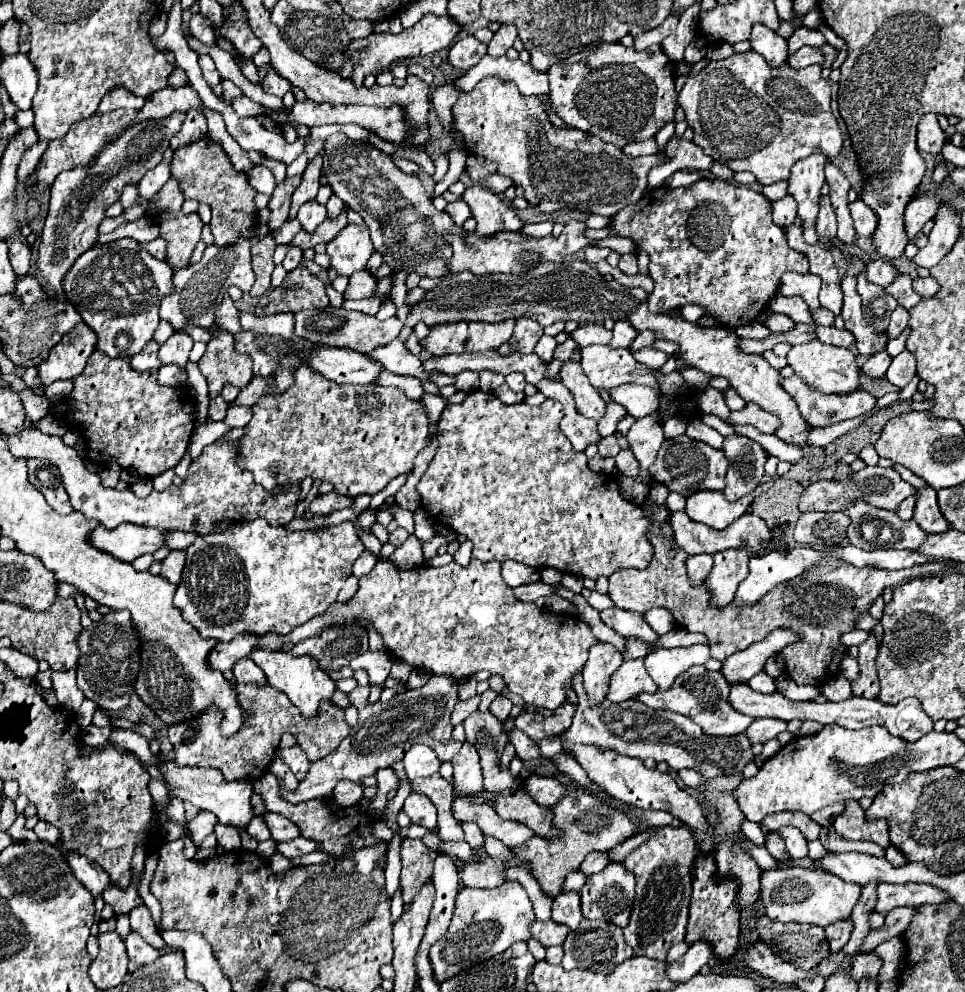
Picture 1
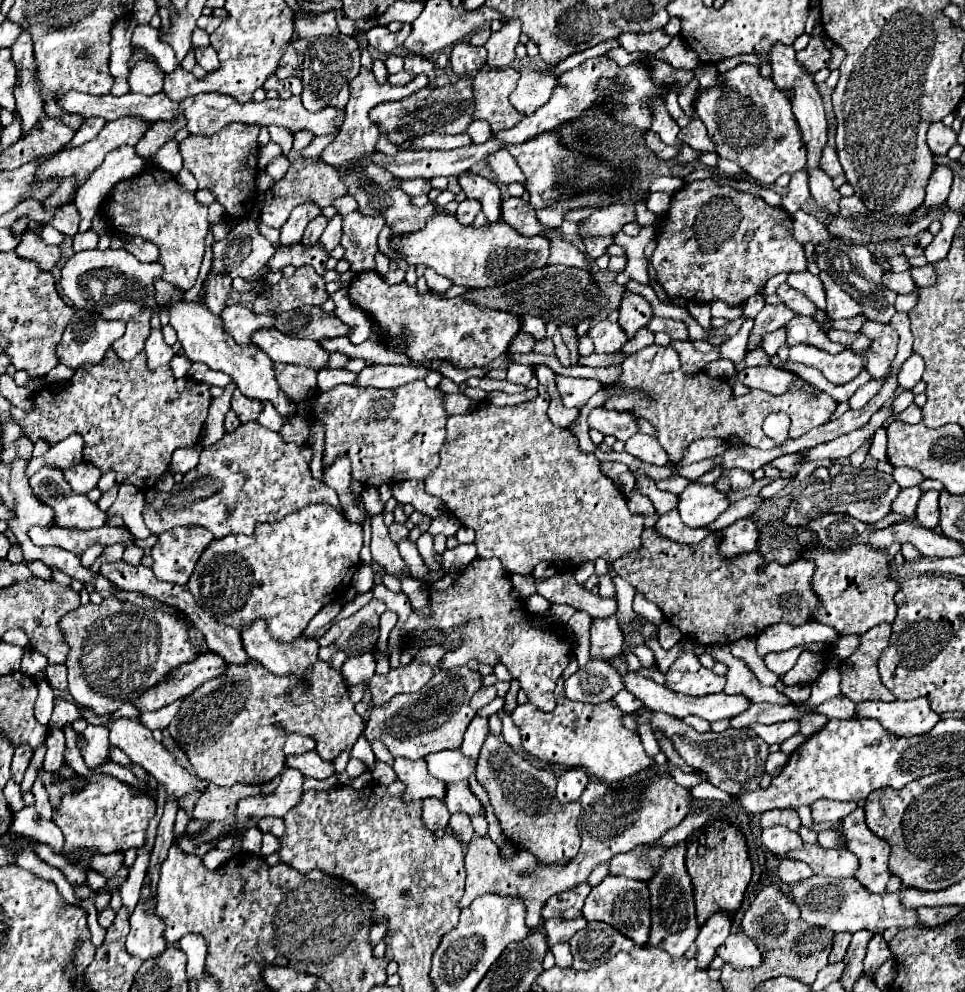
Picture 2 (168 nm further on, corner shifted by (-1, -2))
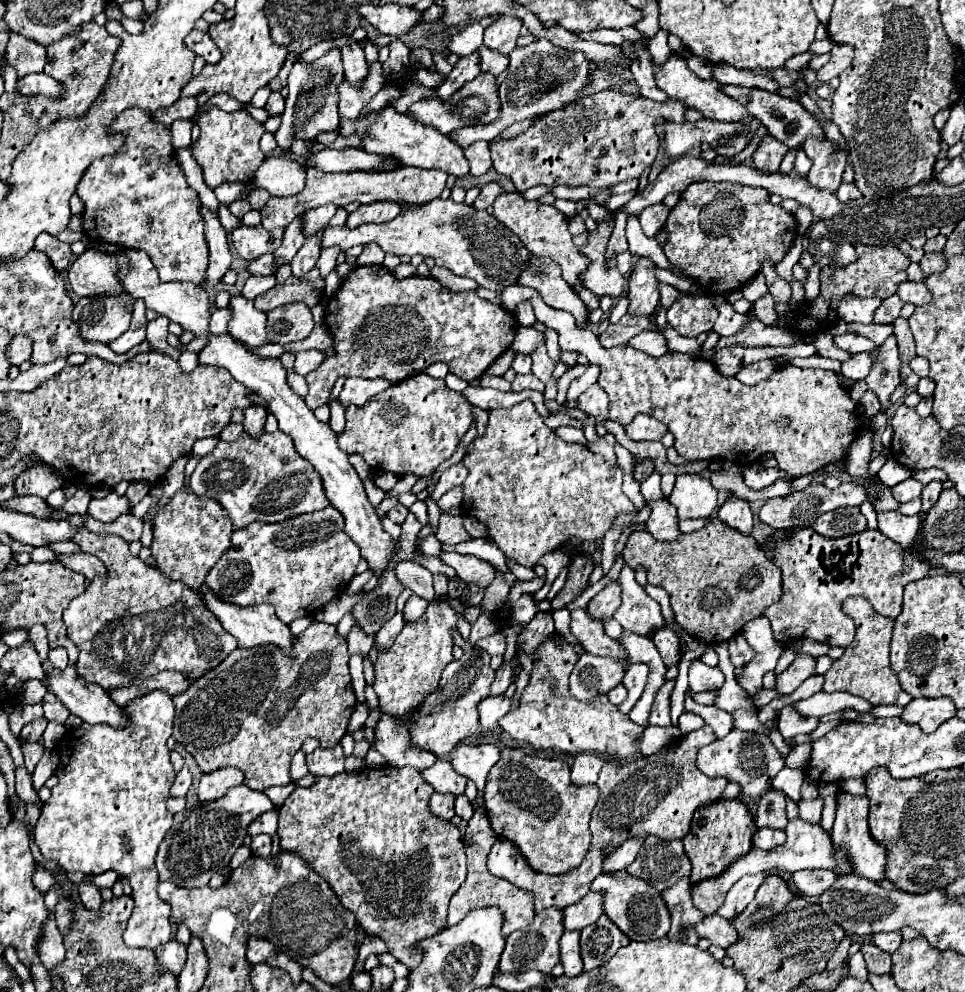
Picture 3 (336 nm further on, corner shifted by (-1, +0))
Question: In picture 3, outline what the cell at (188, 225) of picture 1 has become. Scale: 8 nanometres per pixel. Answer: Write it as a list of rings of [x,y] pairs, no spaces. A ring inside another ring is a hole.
[[[130,109],[112,123],[112,129],[128,133],[128,141],[124,143],[124,149],[120,149],[120,153],[104,161],[96,161],[96,165],[92,165],[92,169],[84,173],[84,181],[80,181],[76,189],[86,205],[82,227],[92,241],[108,241],[112,245],[120,243],[120,247],[126,249],[146,251],[158,269],[160,281],[202,283],[208,265],[208,243],[204,235],[204,219],[200,215],[200,197],[194,189],[190,189],[178,165],[176,153],[170,143],[170,129],[152,123],[150,117],[152,115],[144,113],[142,109]]]

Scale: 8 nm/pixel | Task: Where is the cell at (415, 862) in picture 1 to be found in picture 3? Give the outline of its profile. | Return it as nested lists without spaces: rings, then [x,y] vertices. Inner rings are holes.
[[[366,767],[358,773],[316,777],[312,787],[296,787],[278,811],[280,849],[300,855],[312,871],[320,873],[332,885],[342,905],[356,913],[362,929],[368,935],[380,937],[388,953],[410,971],[416,969],[424,957],[418,943],[446,927],[448,903],[466,879],[466,855],[460,843],[460,831],[450,821],[440,821],[428,813],[432,793],[432,785],[428,785],[416,769]]]

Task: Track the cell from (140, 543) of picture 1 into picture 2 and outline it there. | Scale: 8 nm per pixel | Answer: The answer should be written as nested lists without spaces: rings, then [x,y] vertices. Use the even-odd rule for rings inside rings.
[[[32,527],[28,531],[28,537],[32,539],[34,545],[56,545],[60,549],[66,549],[74,555],[82,555],[88,547],[92,545],[114,545],[114,543],[124,543],[124,547],[134,545],[132,543],[132,533],[114,527],[98,527],[98,529],[66,529],[66,527]]]

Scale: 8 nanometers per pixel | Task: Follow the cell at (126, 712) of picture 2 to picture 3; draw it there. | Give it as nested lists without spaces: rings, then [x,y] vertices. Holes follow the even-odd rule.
[[[152,691],[132,701],[126,707],[126,713],[130,713],[130,723],[124,729],[82,723],[78,729],[70,729],[70,733],[66,731],[64,739],[58,743],[60,767],[56,775],[60,783],[52,789],[52,797],[42,807],[42,815],[34,829],[34,841],[46,859],[60,863],[68,873],[82,871],[86,875],[98,875],[106,869],[112,869],[118,875],[126,875],[132,885],[134,911],[124,931],[124,943],[128,947],[156,949],[172,939],[170,905],[156,893],[158,871],[154,859],[160,841],[172,825],[166,799],[170,797],[168,791],[174,783],[176,771],[168,757],[166,739],[172,735],[174,703],[168,695]]]

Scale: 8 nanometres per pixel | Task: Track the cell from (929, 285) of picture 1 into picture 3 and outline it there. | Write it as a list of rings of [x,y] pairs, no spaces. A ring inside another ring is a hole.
[[[932,253],[932,255],[924,255],[920,261],[920,267],[924,271],[924,277],[932,275],[932,273],[940,273],[946,269],[946,261],[942,253]]]

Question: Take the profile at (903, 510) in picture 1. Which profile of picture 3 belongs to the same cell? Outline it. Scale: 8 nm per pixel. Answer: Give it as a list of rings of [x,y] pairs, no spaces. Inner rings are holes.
[[[906,479],[906,481],[892,487],[892,495],[900,503],[906,503],[906,501],[920,497],[920,493],[922,493],[922,483],[916,479]]]

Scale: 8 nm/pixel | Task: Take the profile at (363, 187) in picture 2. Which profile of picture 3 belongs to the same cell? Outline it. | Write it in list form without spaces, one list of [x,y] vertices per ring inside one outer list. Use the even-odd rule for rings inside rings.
[[[352,41],[350,45],[342,47],[342,61],[344,61],[344,73],[346,81],[354,87],[362,87],[366,75],[368,75],[368,63],[364,59],[364,49]]]

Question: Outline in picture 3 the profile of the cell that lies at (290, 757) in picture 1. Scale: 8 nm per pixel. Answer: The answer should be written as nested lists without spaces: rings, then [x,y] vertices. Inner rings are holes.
[[[336,745],[334,749],[314,749],[310,755],[306,755],[306,765],[312,775],[334,777],[338,773],[344,773],[342,747]]]

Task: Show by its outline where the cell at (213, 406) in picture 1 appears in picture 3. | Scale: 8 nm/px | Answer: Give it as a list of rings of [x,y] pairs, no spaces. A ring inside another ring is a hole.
[[[230,423],[230,425],[226,425],[224,431],[220,433],[220,439],[224,439],[224,441],[234,441],[234,439],[240,437],[242,433],[244,433],[242,423]]]

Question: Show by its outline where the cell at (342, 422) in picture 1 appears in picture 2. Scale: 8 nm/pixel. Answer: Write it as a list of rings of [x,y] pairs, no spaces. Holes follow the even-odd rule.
[[[422,379],[406,383],[396,389],[374,389],[374,387],[356,387],[356,385],[338,385],[330,391],[320,391],[314,395],[318,405],[312,407],[310,419],[326,425],[326,451],[324,465],[332,463],[336,457],[350,457],[352,461],[352,479],[368,485],[380,487],[384,483],[400,483],[406,479],[426,479],[440,463],[440,449],[446,443],[446,421],[448,413],[444,409],[444,391],[438,387],[428,387]]]

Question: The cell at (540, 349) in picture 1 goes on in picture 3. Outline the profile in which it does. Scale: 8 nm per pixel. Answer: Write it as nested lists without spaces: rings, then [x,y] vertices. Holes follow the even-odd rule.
[[[520,305],[520,309],[516,309],[516,319],[524,327],[532,327],[536,323],[536,317],[532,313],[532,307],[528,307],[528,305]]]

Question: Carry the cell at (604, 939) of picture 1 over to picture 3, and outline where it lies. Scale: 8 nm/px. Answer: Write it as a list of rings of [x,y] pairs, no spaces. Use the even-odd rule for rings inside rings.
[[[602,915],[596,923],[584,927],[580,933],[580,955],[584,961],[584,971],[600,967],[628,943],[630,939],[606,915]]]

